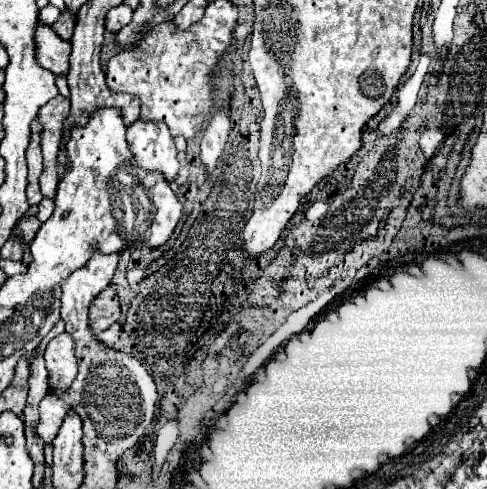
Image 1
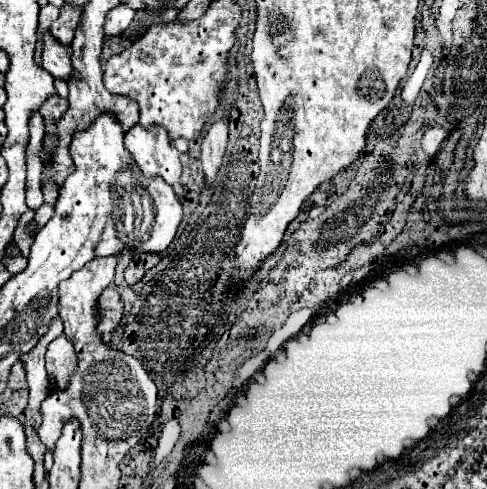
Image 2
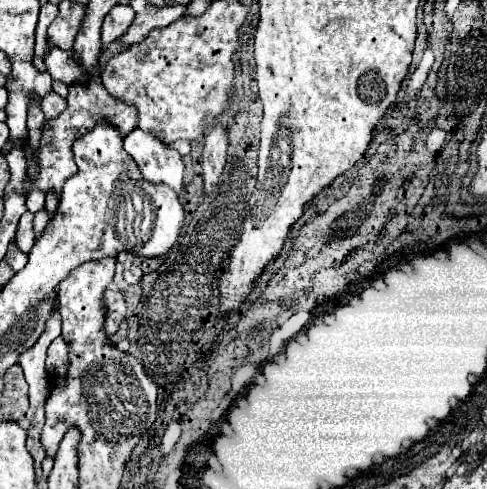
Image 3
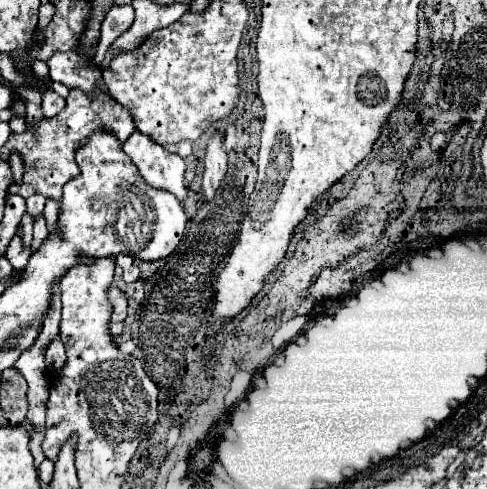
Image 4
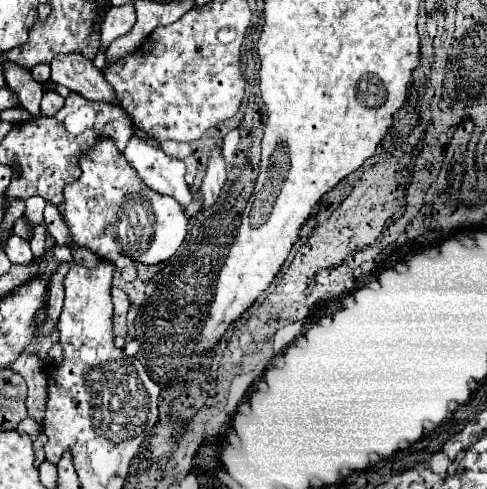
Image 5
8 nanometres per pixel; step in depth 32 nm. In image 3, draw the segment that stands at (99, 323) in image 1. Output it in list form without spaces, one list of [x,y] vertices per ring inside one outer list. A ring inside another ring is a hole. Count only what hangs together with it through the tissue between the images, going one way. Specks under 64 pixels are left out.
[[[108,288],[104,292],[104,304],[106,304],[106,322],[104,322],[104,332],[110,336],[114,332],[118,332],[120,322],[126,316],[126,302],[122,292],[116,288]]]

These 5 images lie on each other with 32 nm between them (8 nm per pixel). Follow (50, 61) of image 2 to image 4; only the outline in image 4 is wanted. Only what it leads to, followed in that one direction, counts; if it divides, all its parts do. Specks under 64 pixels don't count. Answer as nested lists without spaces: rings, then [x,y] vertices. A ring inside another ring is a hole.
[[[54,52],[48,58],[50,76],[56,82],[62,82],[68,88],[80,88],[86,94],[94,92],[94,88],[100,88],[106,92],[106,86],[102,82],[102,74],[98,68],[88,64],[78,52]]]

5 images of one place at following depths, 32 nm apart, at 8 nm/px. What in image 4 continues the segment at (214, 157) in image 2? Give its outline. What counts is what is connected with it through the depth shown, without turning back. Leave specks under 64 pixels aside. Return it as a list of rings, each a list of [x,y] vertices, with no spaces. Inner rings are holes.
[[[216,132],[206,146],[206,156],[204,156],[204,174],[202,174],[202,190],[206,200],[212,200],[214,192],[218,190],[222,178],[226,174],[226,146],[224,146],[224,136]]]

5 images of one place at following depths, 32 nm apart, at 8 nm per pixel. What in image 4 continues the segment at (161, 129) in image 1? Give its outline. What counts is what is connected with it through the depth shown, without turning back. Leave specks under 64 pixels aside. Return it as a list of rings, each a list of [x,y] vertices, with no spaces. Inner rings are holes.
[[[140,130],[132,132],[124,142],[124,152],[132,158],[146,184],[170,190],[178,200],[186,198],[184,160],[178,154],[166,152],[152,136],[144,136]]]

